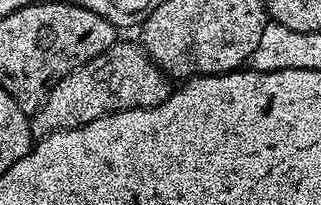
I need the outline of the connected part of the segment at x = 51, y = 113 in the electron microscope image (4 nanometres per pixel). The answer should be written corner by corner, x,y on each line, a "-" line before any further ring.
137,41
115,42
108,52
88,60
60,80
48,92
41,106
29,115
30,132
35,139
46,138
61,130
87,126
92,120
121,110
143,110
158,106
172,93
172,79
146,55

